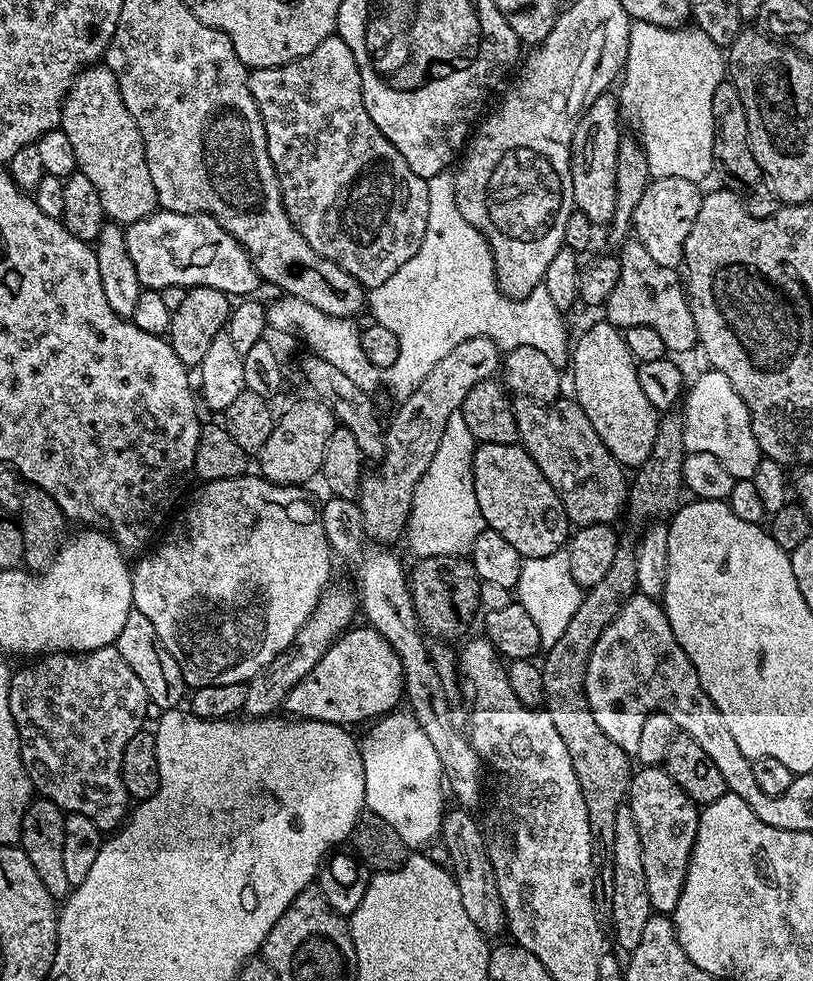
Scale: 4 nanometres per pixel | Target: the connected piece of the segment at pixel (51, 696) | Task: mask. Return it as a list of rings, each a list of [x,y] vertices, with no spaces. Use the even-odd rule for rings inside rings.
[[[114,646],[79,654],[69,651],[44,654],[35,662],[25,664],[28,664],[25,668],[11,673],[8,697],[20,739],[22,762],[33,789],[43,799],[54,801],[65,813],[86,814],[86,818],[102,830],[115,829],[130,808],[130,797],[122,782],[122,750],[126,750],[126,742],[141,731],[143,724],[140,723],[150,709],[146,686],[142,686],[138,674],[126,666],[126,658],[122,658]]]

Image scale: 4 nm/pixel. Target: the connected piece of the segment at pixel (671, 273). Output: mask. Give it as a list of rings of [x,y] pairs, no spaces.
[[[632,238],[628,242],[629,244],[618,252],[618,286],[614,286],[606,305],[607,323],[621,330],[651,326],[658,330],[662,342],[666,342],[668,352],[672,354],[688,352],[692,347],[695,349],[698,344],[696,323],[688,305],[688,293],[681,273],[675,268],[658,266],[658,262],[650,258],[646,246],[642,246],[639,240]]]

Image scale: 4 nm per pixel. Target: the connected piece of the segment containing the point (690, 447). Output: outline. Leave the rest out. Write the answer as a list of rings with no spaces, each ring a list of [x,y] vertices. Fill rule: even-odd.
[[[707,370],[696,381],[691,381],[682,400],[684,412],[684,446],[688,452],[714,454],[736,480],[750,480],[758,470],[762,453],[754,438],[752,419],[746,402],[730,386],[730,378],[715,370]]]

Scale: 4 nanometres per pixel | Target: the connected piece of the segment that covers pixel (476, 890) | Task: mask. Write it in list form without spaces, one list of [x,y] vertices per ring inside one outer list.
[[[459,806],[449,809],[441,824],[440,841],[448,849],[450,858],[449,869],[452,879],[458,886],[462,906],[474,926],[485,938],[493,938],[506,928],[502,898],[498,898],[498,886],[494,882],[494,866],[488,861],[488,845],[484,843],[484,833],[481,825],[472,814]]]

